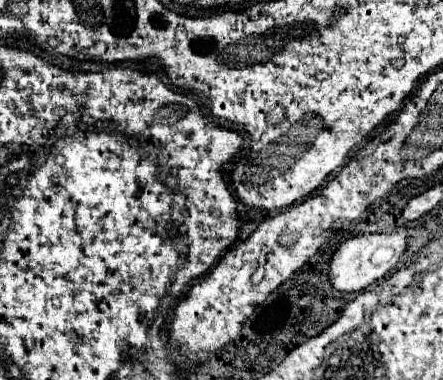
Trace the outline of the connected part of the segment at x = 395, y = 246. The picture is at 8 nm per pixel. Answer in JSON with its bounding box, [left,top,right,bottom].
[330,225,410,293]

